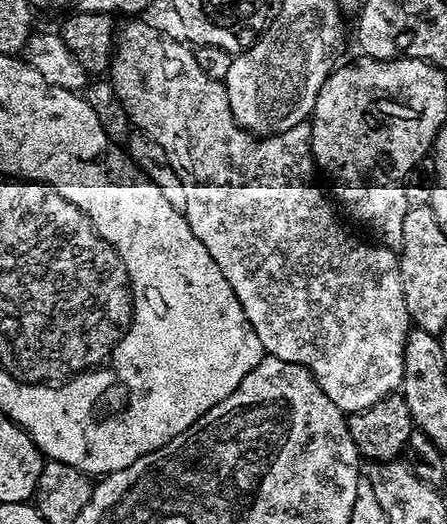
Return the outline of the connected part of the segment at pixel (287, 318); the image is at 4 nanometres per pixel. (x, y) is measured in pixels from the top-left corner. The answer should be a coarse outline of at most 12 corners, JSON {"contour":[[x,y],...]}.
{"contour":[[141,18],[107,73],[262,349],[346,414],[400,389],[399,256],[309,124],[260,138]]}

